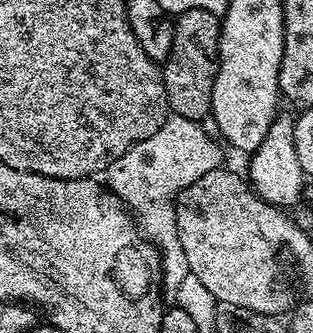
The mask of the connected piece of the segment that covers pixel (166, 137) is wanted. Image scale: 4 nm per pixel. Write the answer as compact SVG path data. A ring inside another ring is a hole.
M169 115L162 123L162 127L158 127L158 131L154 131L154 135L150 135L150 139L142 139L134 147L130 147L130 151L126 151L126 155L114 159L114 163L109 165L106 170L106 178L108 177L106 185L112 190L113 197L120 199L120 202L132 214L140 232L160 250L162 289L168 295L175 295L189 272L186 251L182 251L182 239L178 239L176 199L183 189L190 187L190 183L198 183L198 179L202 179L202 175L206 175L212 169L219 169L222 165L220 149L208 138L204 127L199 121Z

